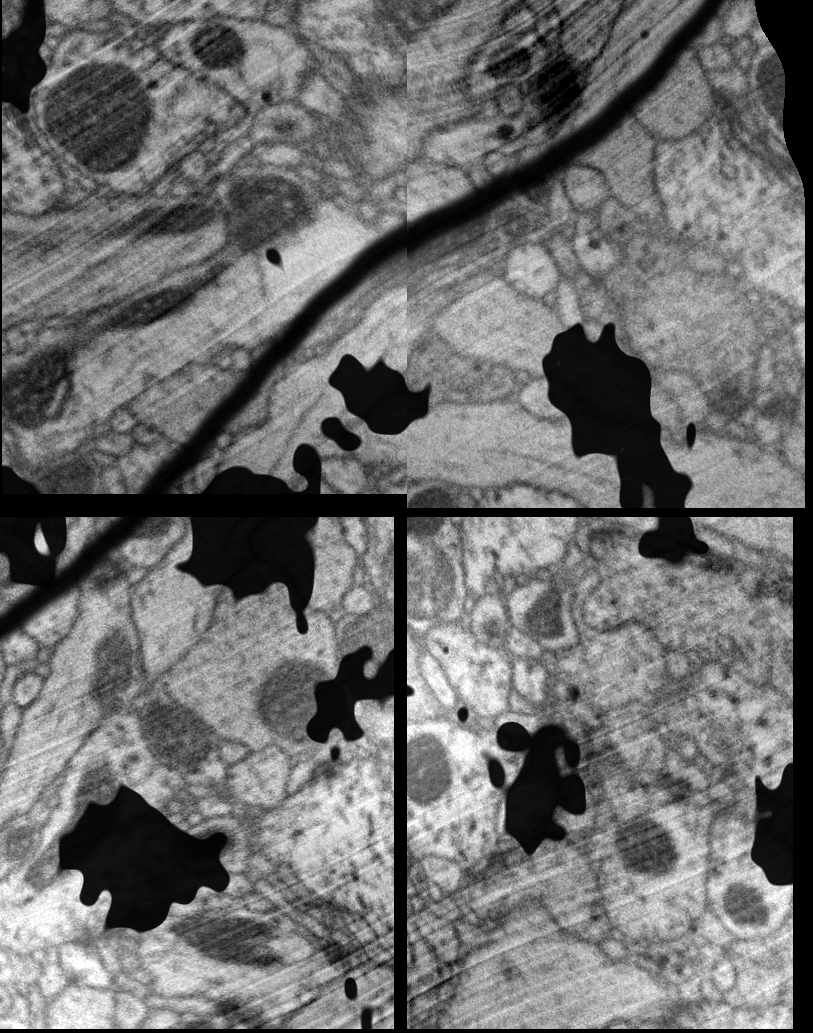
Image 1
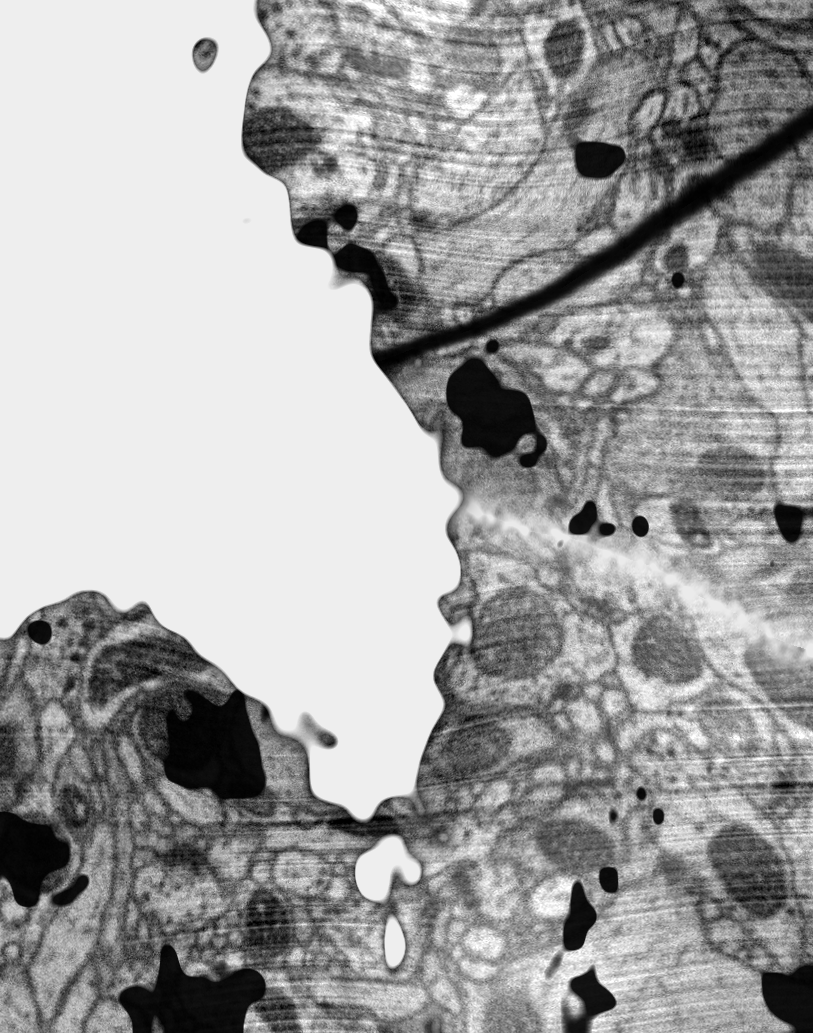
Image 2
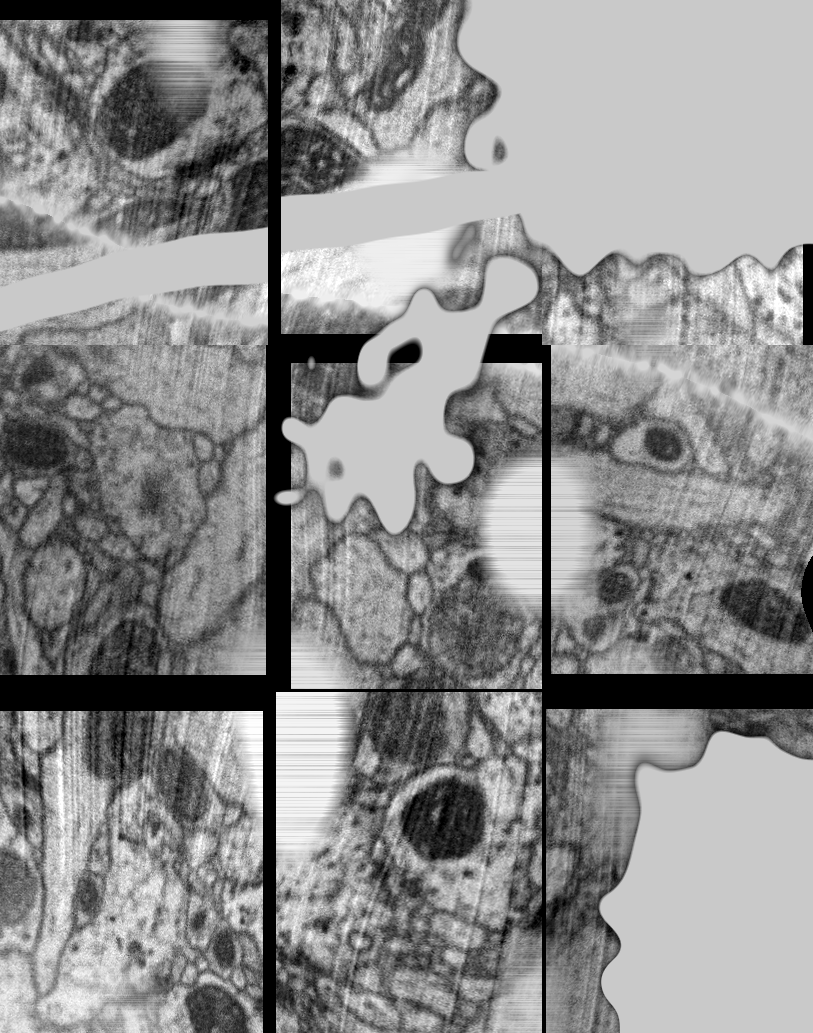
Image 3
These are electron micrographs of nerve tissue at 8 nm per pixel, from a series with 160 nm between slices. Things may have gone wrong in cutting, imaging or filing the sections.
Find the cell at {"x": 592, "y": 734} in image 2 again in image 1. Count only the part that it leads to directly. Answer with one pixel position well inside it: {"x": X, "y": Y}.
{"x": 489, "y": 620}

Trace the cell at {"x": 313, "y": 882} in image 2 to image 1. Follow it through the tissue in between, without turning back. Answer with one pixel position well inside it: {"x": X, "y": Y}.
{"x": 258, "y": 781}

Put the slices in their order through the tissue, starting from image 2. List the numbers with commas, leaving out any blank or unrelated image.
2, 3, 1

